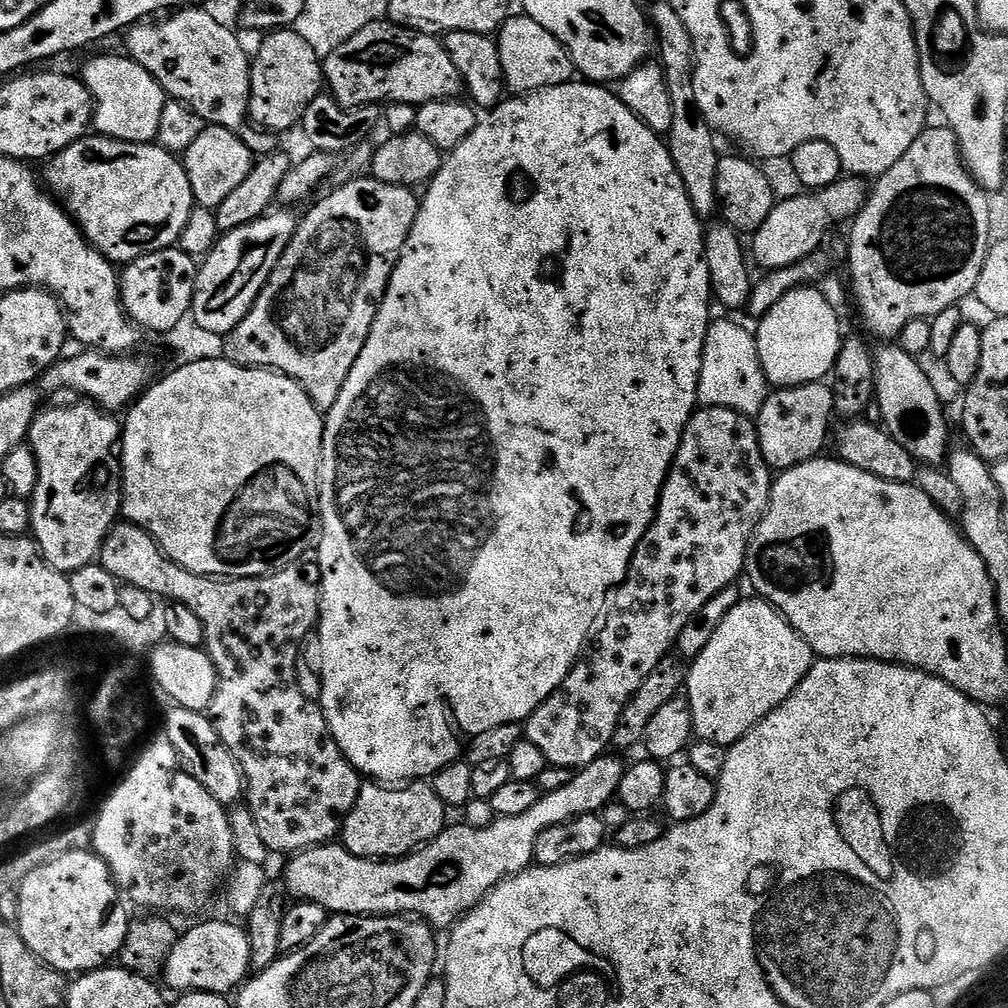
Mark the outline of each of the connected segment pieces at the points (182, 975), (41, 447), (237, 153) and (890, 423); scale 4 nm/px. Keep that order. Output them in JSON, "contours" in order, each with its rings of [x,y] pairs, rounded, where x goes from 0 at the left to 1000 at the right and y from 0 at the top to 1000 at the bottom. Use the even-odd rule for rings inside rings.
{"contours":[[[[206,913],[203,917],[192,918],[184,929],[182,926],[165,950],[161,972],[164,972],[169,979],[176,980],[176,985],[179,986],[185,984],[233,985],[241,977],[242,973],[247,971],[251,959],[245,920],[238,915],[232,916],[236,917],[229,917],[226,913]]],[[[79,399],[83,401],[71,401],[68,405],[48,405],[37,408],[36,414],[32,417],[32,423],[28,426],[27,439],[32,441],[32,448],[36,451],[38,458],[38,482],[34,486],[34,490],[30,493],[30,528],[36,537],[37,544],[40,545],[40,551],[44,553],[45,558],[51,563],[57,563],[64,569],[71,568],[79,563],[92,559],[98,553],[99,543],[103,540],[104,533],[111,527],[112,520],[116,519],[117,513],[121,508],[121,492],[118,487],[107,489],[103,484],[91,484],[90,472],[94,470],[95,463],[103,460],[107,456],[107,451],[112,451],[113,445],[116,443],[117,438],[121,432],[121,421],[118,416],[114,417],[114,412],[108,411],[106,408],[100,407],[98,404],[92,403],[87,399]]],[[[206,125],[181,152],[181,162],[188,177],[191,199],[197,205],[213,208],[221,198],[228,196],[228,192],[232,192],[232,188],[236,188],[236,185],[240,185],[240,181],[244,181],[244,177],[250,172],[252,156],[235,132]]],[[[877,339],[867,349],[867,401],[873,404],[876,424],[892,441],[897,442],[909,458],[917,462],[933,462],[938,459],[942,447],[940,441],[940,417],[937,414],[937,401],[929,390],[923,374],[917,370],[914,359],[908,352],[900,350],[892,340]]]]}

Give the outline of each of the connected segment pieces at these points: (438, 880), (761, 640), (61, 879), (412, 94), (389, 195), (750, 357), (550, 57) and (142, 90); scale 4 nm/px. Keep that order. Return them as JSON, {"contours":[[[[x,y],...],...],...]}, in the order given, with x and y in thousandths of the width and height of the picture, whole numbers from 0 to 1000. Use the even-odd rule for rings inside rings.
{"contours":[[[[600,748],[581,761],[574,763],[558,780],[549,786],[540,786],[522,808],[513,810],[498,810],[492,812],[488,817],[481,821],[468,821],[459,815],[453,816],[453,821],[441,820],[430,833],[408,844],[404,849],[396,851],[366,851],[353,849],[347,842],[337,835],[314,837],[312,841],[304,841],[293,846],[286,857],[286,862],[280,870],[287,890],[298,893],[311,893],[318,897],[326,907],[340,907],[343,909],[360,909],[372,907],[374,909],[391,909],[394,907],[408,907],[424,915],[430,922],[447,922],[461,907],[468,904],[487,881],[492,880],[497,873],[519,865],[529,856],[532,848],[534,827],[546,819],[552,819],[570,810],[582,806],[594,807],[614,787],[615,777],[619,771],[620,755],[615,755],[611,748]]],[[[742,593],[735,594],[734,598],[722,606],[720,613],[716,613],[716,617],[712,621],[712,625],[708,625],[708,633],[704,633],[704,638],[701,639],[700,645],[696,645],[696,649],[692,649],[686,656],[685,662],[681,667],[681,693],[685,700],[685,708],[687,709],[687,725],[695,734],[703,734],[709,738],[717,738],[725,740],[731,734],[735,734],[741,726],[746,723],[750,717],[756,712],[760,712],[768,705],[776,696],[780,696],[780,692],[784,692],[784,688],[796,677],[796,673],[800,673],[800,669],[806,663],[808,658],[808,648],[806,642],[803,641],[794,629],[788,625],[788,621],[774,607],[772,603],[766,602],[761,595],[757,593]]],[[[76,843],[65,845],[61,849],[56,849],[45,857],[39,858],[33,865],[23,869],[18,877],[20,889],[20,906],[18,910],[18,920],[22,931],[26,935],[26,938],[30,938],[30,942],[39,952],[45,952],[50,959],[55,960],[56,963],[64,966],[78,966],[81,964],[90,964],[92,960],[98,960],[104,954],[116,947],[120,938],[123,937],[123,932],[127,926],[127,919],[129,916],[129,908],[127,909],[128,898],[126,896],[118,897],[121,893],[121,886],[114,873],[111,872],[111,864],[107,862],[107,856],[101,850],[96,849],[91,843]]],[[[374,22],[356,30],[329,54],[320,57],[324,90],[339,107],[357,109],[360,103],[407,103],[418,105],[451,100],[461,90],[454,65],[446,62],[439,43],[431,36],[419,36],[394,28],[388,22]]],[[[351,177],[347,183],[321,195],[295,221],[294,231],[272,264],[264,284],[250,306],[221,338],[221,352],[242,365],[269,365],[294,377],[319,411],[335,399],[339,383],[363,343],[377,301],[385,290],[389,269],[397,258],[403,236],[411,224],[415,194],[408,186]]],[[[707,316],[698,336],[691,398],[703,405],[724,405],[738,413],[749,415],[756,407],[758,396],[762,392],[764,382],[752,355],[749,332],[726,317]]],[[[505,15],[503,22],[495,30],[494,43],[498,58],[498,69],[500,70],[500,82],[505,92],[527,93],[536,91],[540,87],[549,87],[555,83],[564,82],[568,78],[569,68],[563,51],[556,45],[554,38],[550,38],[550,34],[538,30],[538,26],[534,26],[534,22],[530,22],[522,15]]],[[[126,55],[95,56],[83,67],[81,78],[91,94],[93,127],[108,139],[149,143],[156,138],[165,93],[161,85],[137,62]]]]}

